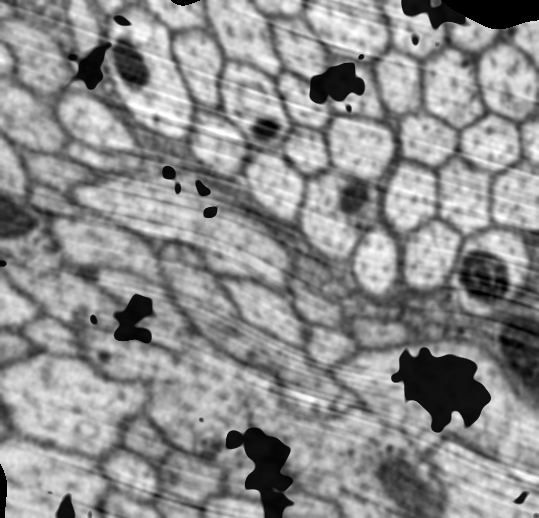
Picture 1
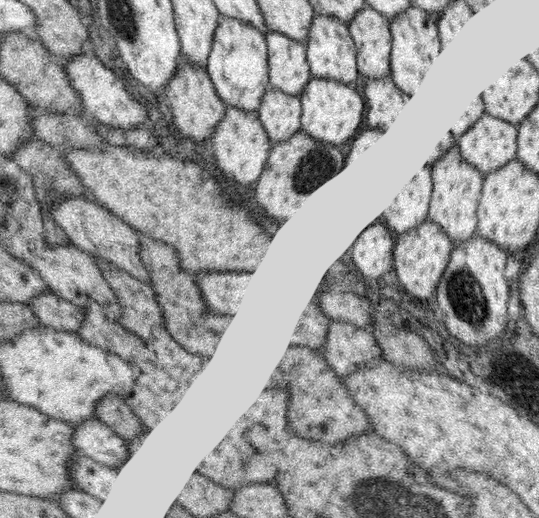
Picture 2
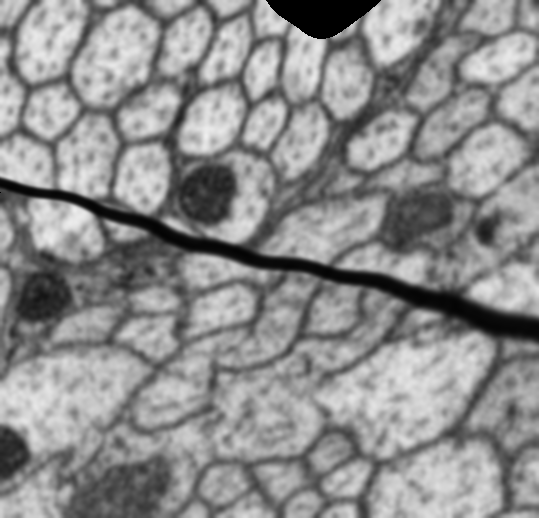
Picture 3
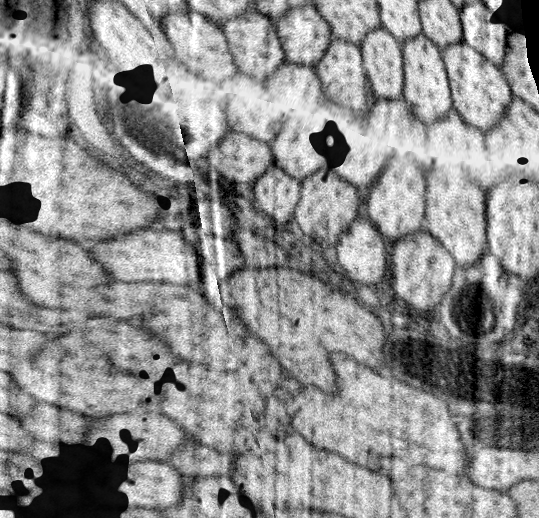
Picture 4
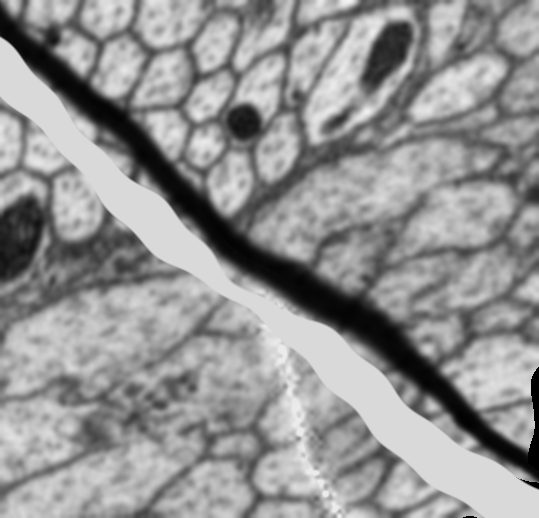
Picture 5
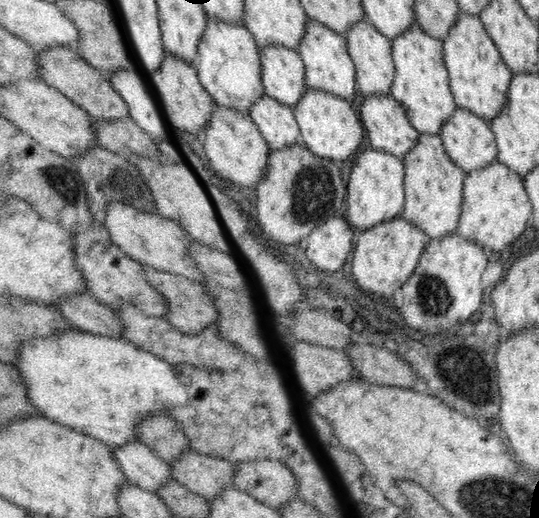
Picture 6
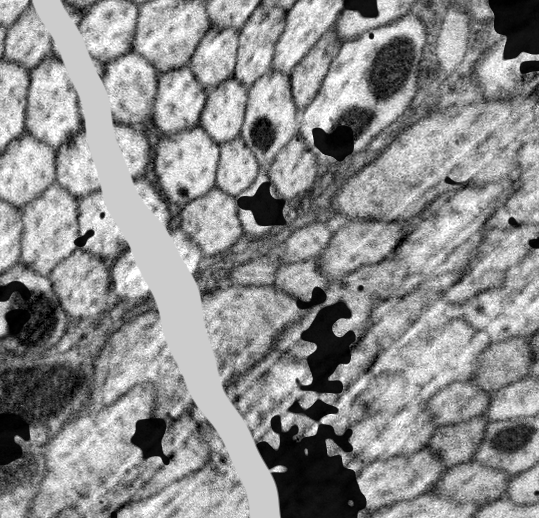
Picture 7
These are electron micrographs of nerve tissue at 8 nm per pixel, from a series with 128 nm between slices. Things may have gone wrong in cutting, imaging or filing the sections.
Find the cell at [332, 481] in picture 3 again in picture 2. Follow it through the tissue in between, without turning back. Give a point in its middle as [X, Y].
[97, 440]

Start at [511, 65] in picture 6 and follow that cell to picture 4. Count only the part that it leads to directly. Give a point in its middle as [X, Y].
[484, 30]

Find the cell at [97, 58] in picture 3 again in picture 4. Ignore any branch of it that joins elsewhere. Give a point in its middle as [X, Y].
[427, 87]

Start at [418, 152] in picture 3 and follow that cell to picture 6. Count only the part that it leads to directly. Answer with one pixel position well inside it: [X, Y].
[85, 86]

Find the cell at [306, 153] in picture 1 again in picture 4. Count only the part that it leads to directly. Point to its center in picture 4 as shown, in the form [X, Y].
[299, 147]

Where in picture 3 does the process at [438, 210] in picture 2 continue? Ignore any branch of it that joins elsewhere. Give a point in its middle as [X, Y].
[84, 159]

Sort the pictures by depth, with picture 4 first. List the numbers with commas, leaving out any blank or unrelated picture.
4, 7, 5, 1, 2, 6, 3

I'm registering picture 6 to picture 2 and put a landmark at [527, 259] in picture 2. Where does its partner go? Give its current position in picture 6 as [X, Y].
[511, 272]

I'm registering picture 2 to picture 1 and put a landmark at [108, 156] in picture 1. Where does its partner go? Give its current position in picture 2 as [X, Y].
[90, 111]

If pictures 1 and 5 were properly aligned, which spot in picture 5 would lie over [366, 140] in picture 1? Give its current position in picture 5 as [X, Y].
[156, 122]

